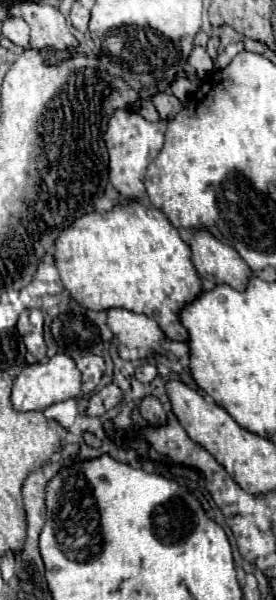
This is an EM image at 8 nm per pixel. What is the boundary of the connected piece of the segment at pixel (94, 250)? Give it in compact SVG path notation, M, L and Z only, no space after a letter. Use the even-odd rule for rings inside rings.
M126 200L106 214L84 214L70 224L56 240L56 266L64 288L78 304L92 310L124 308L146 314L158 322L170 340L188 340L188 330L180 322L180 312L202 294L202 282L192 264L190 246L158 208L146 208L136 200Z

